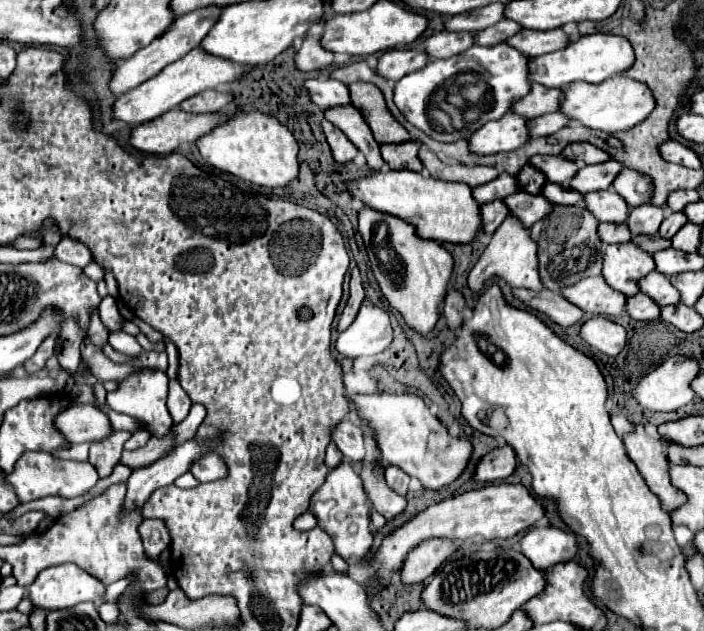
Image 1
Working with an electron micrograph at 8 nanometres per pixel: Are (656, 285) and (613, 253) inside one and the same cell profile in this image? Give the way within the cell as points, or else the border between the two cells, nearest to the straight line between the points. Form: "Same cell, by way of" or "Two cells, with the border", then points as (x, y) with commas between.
Two cells, with the border (639, 292), (637, 282), (641, 280), (642, 277), (645, 277), (648, 273), (655, 271)

